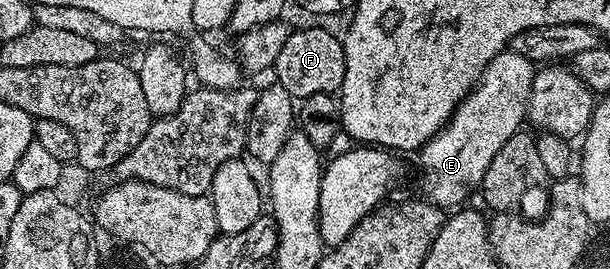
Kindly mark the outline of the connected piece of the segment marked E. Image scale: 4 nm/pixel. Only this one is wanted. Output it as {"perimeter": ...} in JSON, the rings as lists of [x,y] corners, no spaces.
{"perimeter":[[[504,48],[500,54],[493,56],[481,72],[478,82],[472,86],[463,103],[451,113],[451,119],[443,129],[437,131],[418,151],[419,166],[423,169],[423,190],[428,199],[440,208],[459,208],[471,193],[478,191],[483,185],[485,168],[489,168],[489,160],[501,152],[501,144],[513,135],[520,133],[527,116],[529,92],[533,84],[533,76],[537,69],[536,63],[525,60],[525,56],[517,56],[510,48]]]}

